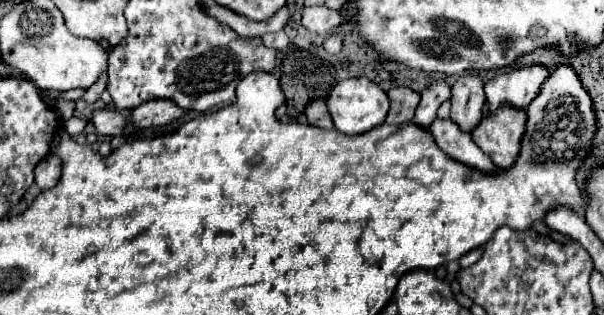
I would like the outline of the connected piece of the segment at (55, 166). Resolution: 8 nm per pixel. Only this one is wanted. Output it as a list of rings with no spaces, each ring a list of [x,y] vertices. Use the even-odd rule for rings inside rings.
[[[48,155],[46,159],[42,159],[42,163],[38,163],[38,167],[34,169],[36,175],[36,185],[38,189],[46,191],[52,189],[62,175],[62,159],[58,155]]]

